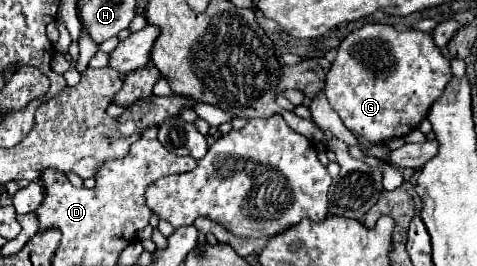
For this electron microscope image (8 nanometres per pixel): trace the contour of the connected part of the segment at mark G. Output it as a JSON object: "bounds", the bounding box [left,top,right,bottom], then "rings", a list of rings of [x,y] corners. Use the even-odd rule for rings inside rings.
{"bounds":[325,24,451,148],"rings":[[[365,24],[341,42],[337,58],[327,74],[325,96],[331,108],[341,116],[343,124],[359,138],[361,146],[371,148],[375,142],[385,142],[411,132],[427,116],[431,104],[443,94],[451,76],[449,60],[435,48],[435,44],[431,44],[431,34],[417,30],[397,32],[393,26],[385,24]]]}

